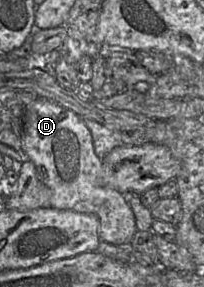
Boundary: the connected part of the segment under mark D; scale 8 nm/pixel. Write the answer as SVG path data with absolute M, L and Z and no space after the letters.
M37 97L25 106L23 153L32 161L40 181L51 191L50 207L94 214L99 219L99 238L113 244L129 244L137 232L134 213L124 195L102 185L102 159L94 151L92 135L75 112Z

